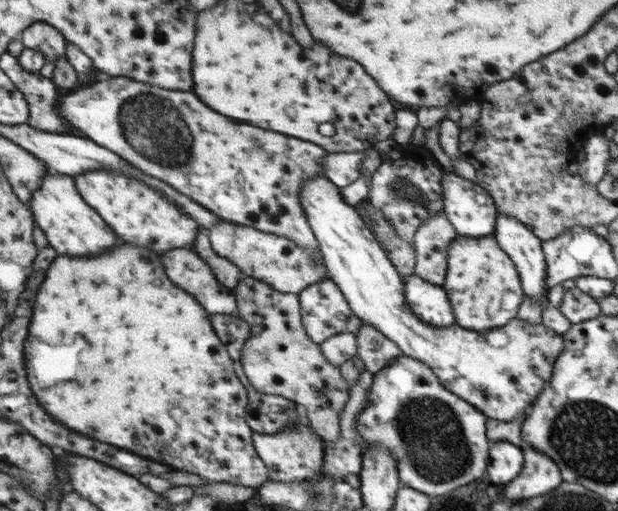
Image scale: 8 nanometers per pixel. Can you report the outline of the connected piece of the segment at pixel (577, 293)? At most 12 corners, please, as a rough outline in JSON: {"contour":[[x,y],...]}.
{"contour":[[577,286],[558,308],[572,324],[601,313],[601,303]]}

